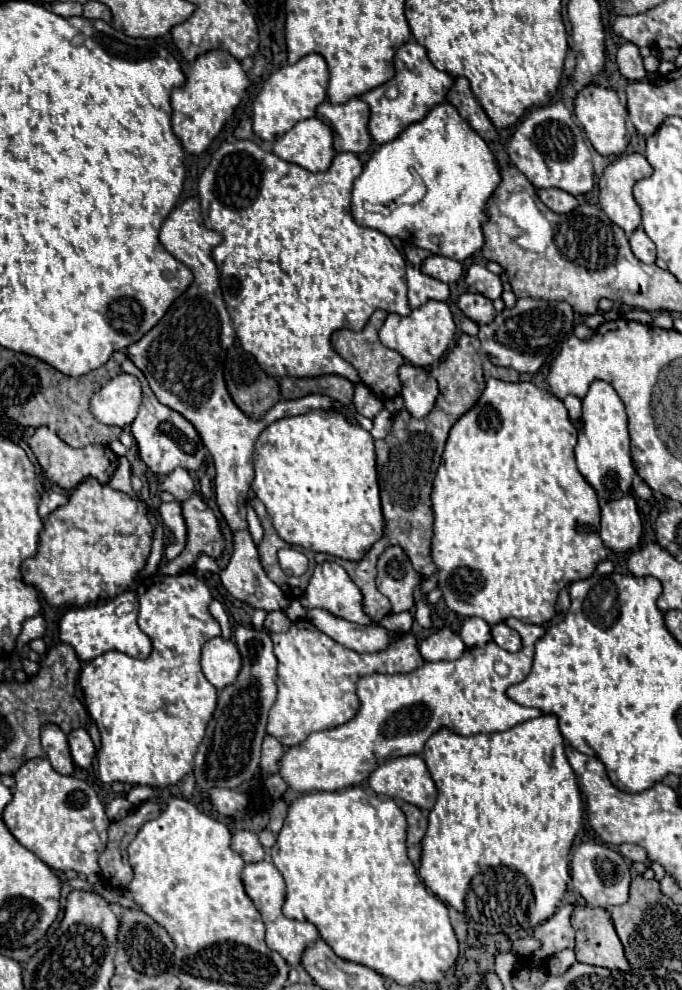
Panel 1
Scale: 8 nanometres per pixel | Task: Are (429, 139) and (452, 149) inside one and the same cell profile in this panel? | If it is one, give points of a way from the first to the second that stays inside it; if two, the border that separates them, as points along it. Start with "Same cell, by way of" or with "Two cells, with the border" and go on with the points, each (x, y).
Same cell, by way of (449, 148)

